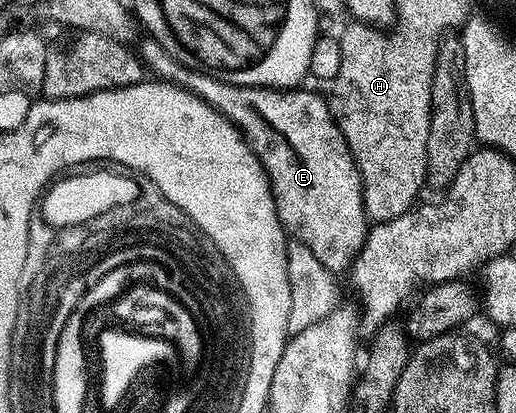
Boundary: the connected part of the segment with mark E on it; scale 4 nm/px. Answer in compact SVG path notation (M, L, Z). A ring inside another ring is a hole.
M145 36L145 41L138 48L138 56L149 70L152 69L157 78L171 81L173 85L181 85L189 89L196 97L202 98L207 105L214 107L244 135L244 140L252 148L260 166L268 176L272 187L272 198L285 230L295 240L300 241L310 251L314 251L318 263L326 267L333 275L351 270L352 260L360 253L364 240L368 238L370 222L364 211L360 173L356 170L354 159L350 155L350 147L336 126L332 112L328 110L327 100L323 96L311 93L305 87L297 87L287 91L283 89L262 89L259 85L232 85L229 81L221 81L211 73L199 69L189 69L161 47L152 36Z

